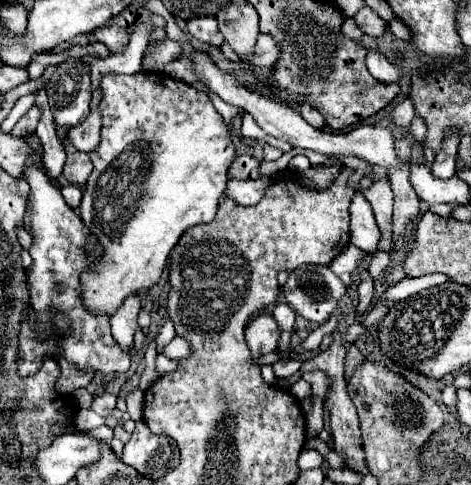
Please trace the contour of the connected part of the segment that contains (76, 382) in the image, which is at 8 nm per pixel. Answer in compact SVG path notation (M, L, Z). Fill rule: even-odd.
M59 360L59 366L61 366L61 378L55 384L57 394L71 394L77 388L87 388L87 384L93 380L91 374L79 372L75 366L67 364L65 360Z

